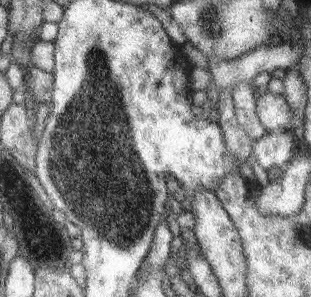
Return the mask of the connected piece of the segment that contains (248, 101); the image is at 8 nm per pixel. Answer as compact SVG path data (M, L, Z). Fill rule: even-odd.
M236 82L232 91L234 109L240 128L252 141L259 140L267 134L267 128L261 124L256 113L257 89L252 82Z

